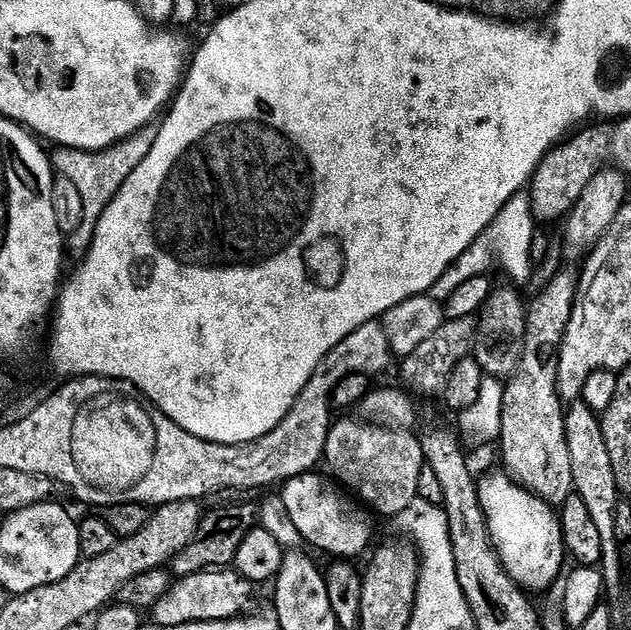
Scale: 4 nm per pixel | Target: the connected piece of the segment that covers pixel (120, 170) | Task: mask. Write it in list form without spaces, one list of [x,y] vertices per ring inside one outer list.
[[[155,127],[143,128],[141,132],[136,132],[133,136],[126,137],[122,142],[102,149],[101,152],[57,147],[56,153],[54,151],[51,153],[50,159],[55,171],[59,175],[70,178],[70,182],[74,182],[74,186],[78,186],[78,194],[82,194],[82,218],[84,221],[82,226],[78,226],[78,230],[70,233],[66,240],[67,251],[71,255],[73,252],[76,258],[83,258],[88,252],[106,206],[110,206],[110,202],[116,197],[118,190],[126,182],[126,178],[130,178],[130,174],[134,174],[134,170],[138,170],[142,158],[146,158],[146,154],[150,154],[156,141],[156,133]]]

